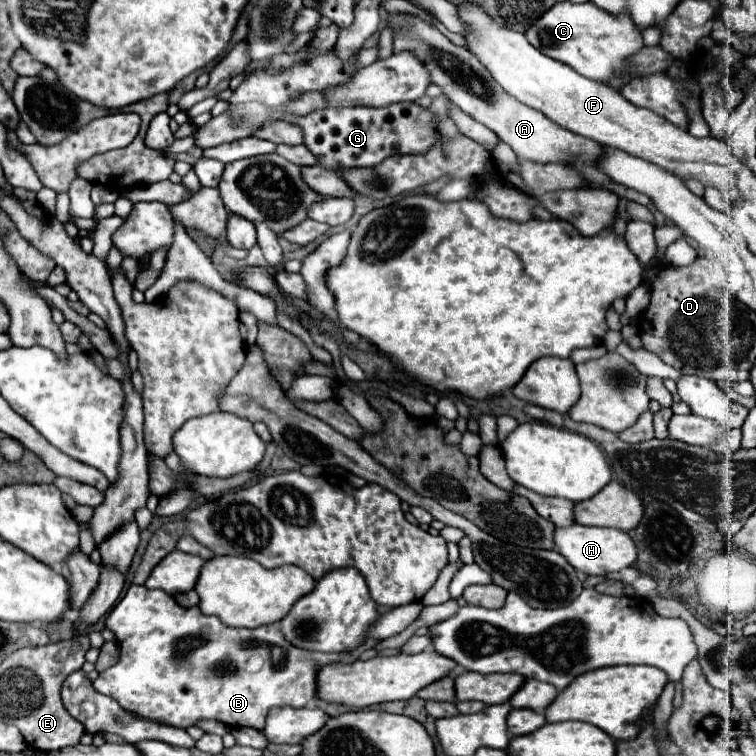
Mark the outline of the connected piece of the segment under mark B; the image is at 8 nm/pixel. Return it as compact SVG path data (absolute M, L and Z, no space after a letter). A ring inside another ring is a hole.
M134 585L122 601L110 611L106 629L116 635L120 659L114 667L100 673L94 689L114 697L124 709L164 725L188 729L202 719L216 719L230 727L265 727L266 715L272 707L304 707L316 695L316 671L322 665L344 661L346 653L310 653L290 645L278 625L262 625L256 629L236 629L224 625L218 617L206 617L198 607L180 607L172 595L164 591L148 591L144 585ZM250 657L264 659L258 671L250 671Z

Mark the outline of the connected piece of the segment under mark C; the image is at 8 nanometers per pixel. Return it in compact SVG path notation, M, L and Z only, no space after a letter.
M562 1L554 5L554 9L544 13L542 19L538 19L526 31L526 39L544 55L570 65L574 71L592 81L610 83L612 79L622 79L626 85L634 79L644 77L630 71L630 57L634 57L644 47L642 29L634 25L628 13L618 15L606 13L592 1L586 3Z

